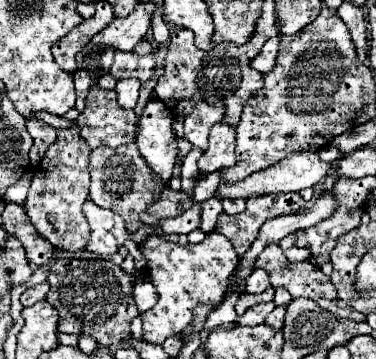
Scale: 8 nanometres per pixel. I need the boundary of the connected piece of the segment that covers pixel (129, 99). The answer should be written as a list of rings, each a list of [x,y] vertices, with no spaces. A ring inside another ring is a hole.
[[[118,81],[115,86],[117,102],[119,102],[123,108],[135,108],[140,88],[140,81]]]

